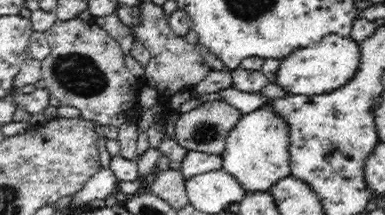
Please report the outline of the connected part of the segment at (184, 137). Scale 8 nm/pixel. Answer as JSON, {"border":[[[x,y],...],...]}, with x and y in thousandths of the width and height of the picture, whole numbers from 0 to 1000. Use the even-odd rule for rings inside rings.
{"border":[[[564,460],[535,470],[496,516],[465,526],[452,577],[455,637],[468,684],[483,702],[517,702],[545,721],[574,721],[587,684],[587,642],[629,535],[621,507],[590,470]]]}

